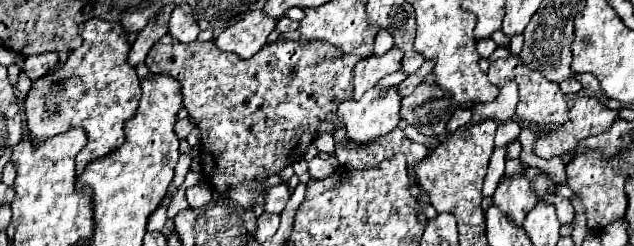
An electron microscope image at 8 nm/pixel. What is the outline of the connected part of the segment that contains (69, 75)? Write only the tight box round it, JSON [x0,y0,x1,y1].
[26,18,140,162]

